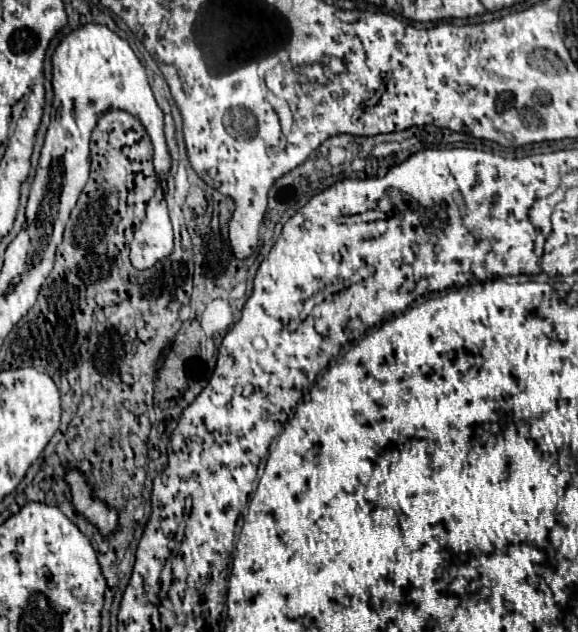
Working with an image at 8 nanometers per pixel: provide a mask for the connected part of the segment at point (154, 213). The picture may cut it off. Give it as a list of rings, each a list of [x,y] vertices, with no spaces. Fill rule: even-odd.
[[[157,188],[155,196],[149,200],[147,216],[137,228],[129,248],[131,248],[131,264],[137,270],[147,270],[171,254],[173,228],[169,222],[163,188]]]

